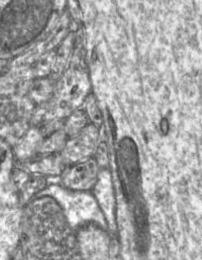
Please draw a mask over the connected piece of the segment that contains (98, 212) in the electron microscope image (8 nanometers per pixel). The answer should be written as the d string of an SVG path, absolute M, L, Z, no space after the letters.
M60 181L50 182L37 192L34 198L52 197L61 206L65 219L73 231L87 224L95 224L107 231L105 216L91 191L73 191L65 188Z

